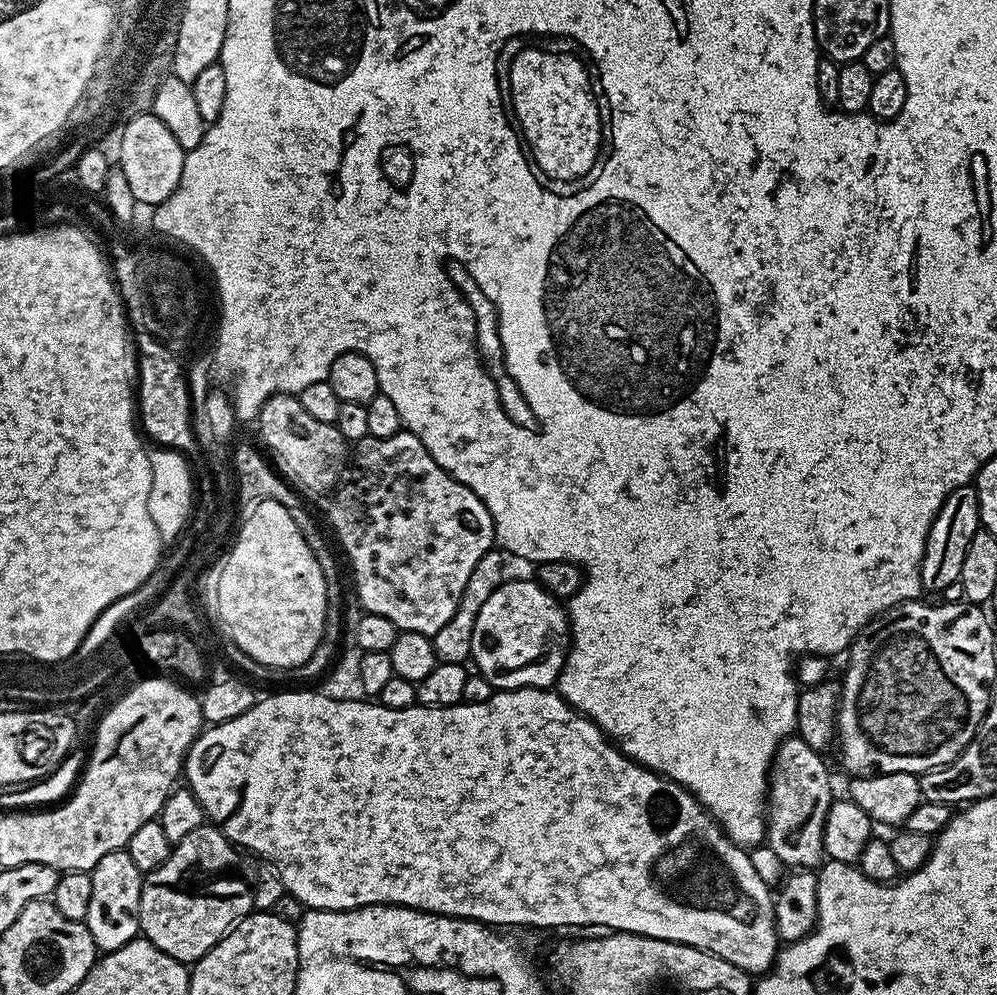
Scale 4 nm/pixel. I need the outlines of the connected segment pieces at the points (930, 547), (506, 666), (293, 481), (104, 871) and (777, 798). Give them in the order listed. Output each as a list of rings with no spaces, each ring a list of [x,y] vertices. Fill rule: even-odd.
[[[964,484],[951,492],[946,502],[942,502],[930,526],[930,534],[924,543],[924,557],[920,563],[920,587],[925,593],[944,592],[951,584],[955,585],[959,581],[967,548],[975,532],[981,528],[978,494],[972,484]]]
[[[505,579],[498,590],[494,590],[494,594],[490,594],[490,599],[482,605],[482,611],[478,614],[478,622],[474,622],[474,638],[472,639],[472,655],[471,663],[476,663],[475,671],[479,675],[485,676],[492,683],[493,689],[507,690],[510,688],[547,688],[551,689],[555,685],[556,680],[560,676],[561,670],[564,669],[564,663],[568,657],[570,647],[570,625],[568,622],[568,613],[565,605],[557,600],[555,596],[550,595],[543,586],[536,583],[535,579],[528,580],[512,580]]]
[[[299,395],[271,396],[260,408],[260,415],[258,417],[258,425],[259,424],[261,440],[259,443],[267,449],[270,456],[270,451],[272,451],[273,457],[271,456],[271,459],[274,461],[276,471],[279,472],[293,488],[304,494],[307,494],[307,492],[325,492],[325,494],[328,494],[339,485],[342,477],[345,475],[346,465],[350,460],[349,441],[342,438],[342,434],[338,431],[335,424],[317,422],[316,419],[302,407]]]
[[[126,850],[106,854],[102,862],[93,866],[91,873],[94,891],[90,894],[90,910],[86,910],[83,923],[87,924],[90,938],[94,938],[101,953],[113,952],[141,935],[140,899],[144,876]]]
[[[793,734],[780,743],[772,760],[766,797],[770,805],[766,812],[766,844],[792,870],[816,870],[826,860],[823,828],[826,826],[827,812],[833,804],[834,794],[824,759],[821,753],[810,750],[801,736]]]

